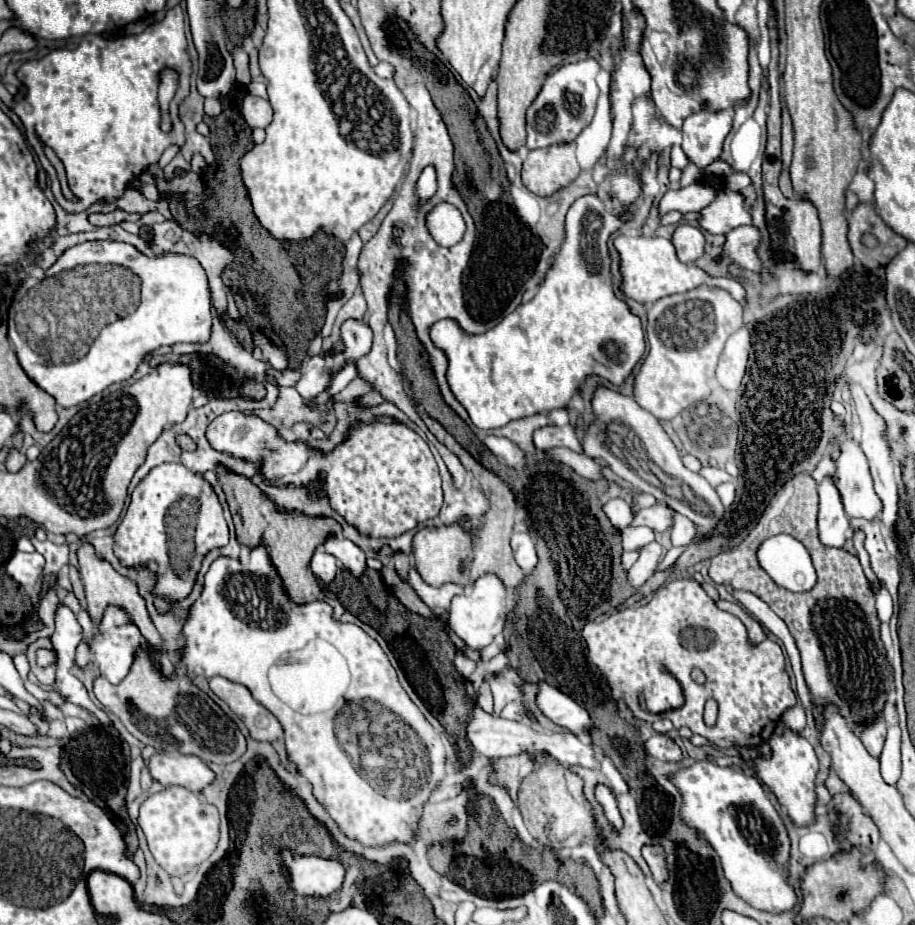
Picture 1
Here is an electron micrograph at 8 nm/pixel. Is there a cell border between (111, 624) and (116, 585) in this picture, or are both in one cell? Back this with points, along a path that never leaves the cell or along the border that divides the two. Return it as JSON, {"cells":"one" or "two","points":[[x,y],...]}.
{"cells":"two","points":[[95,628],[101,623],[106,609],[110,605],[117,605],[119,608],[125,609],[125,612],[128,612],[132,623],[137,625],[139,629]]}

